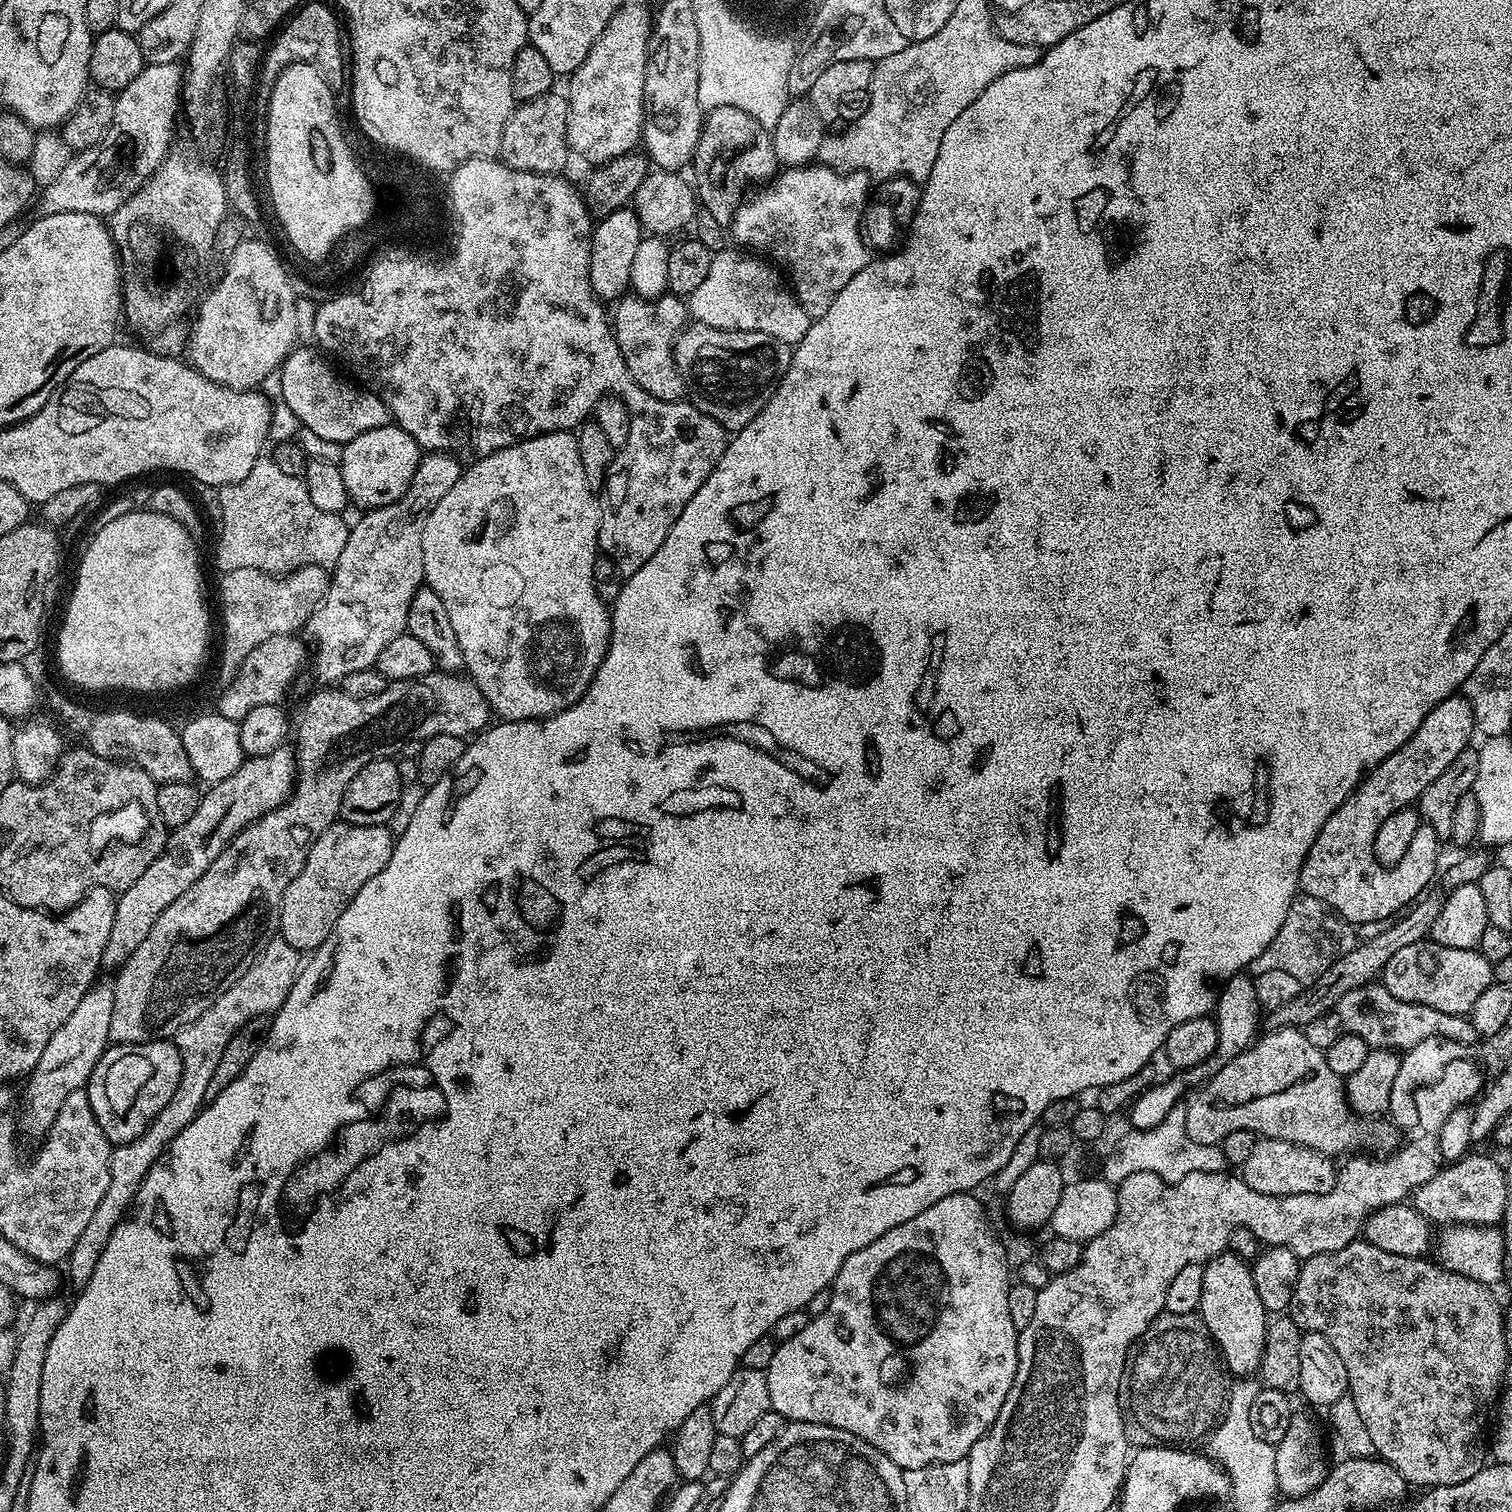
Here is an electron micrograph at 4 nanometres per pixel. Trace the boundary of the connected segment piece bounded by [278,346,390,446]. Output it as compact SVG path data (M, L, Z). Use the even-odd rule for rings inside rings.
M297 346L284 359L278 374L279 399L293 411L305 429L308 427L320 440L343 446L366 430L390 423L388 408L380 396L361 390L355 383L347 384L323 359L328 361L315 347Z

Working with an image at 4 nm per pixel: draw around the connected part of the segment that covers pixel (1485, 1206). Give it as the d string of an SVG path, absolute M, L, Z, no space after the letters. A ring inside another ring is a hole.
M1464 1156L1453 1164L1445 1163L1410 1197L1410 1203L1433 1225L1486 1224L1496 1226L1504 1219L1506 1210L1506 1174L1501 1161L1488 1156Z

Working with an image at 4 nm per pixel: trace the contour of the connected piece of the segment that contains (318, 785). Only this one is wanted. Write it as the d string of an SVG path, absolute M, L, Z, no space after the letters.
M433 670L418 678L393 680L386 686L386 690L382 690L382 694L374 694L374 698L350 698L350 694L340 691L339 687L336 686L324 686L321 689L321 692L314 693L305 702L304 713L300 716L300 729L297 732L295 729L294 732L294 740L296 736L296 744L294 743L297 771L296 786L293 788L288 801L282 806L270 810L262 818L258 818L250 826L242 829L229 842L226 850L222 850L222 854L218 854L218 858L214 858L210 870L206 870L206 874L202 874L202 878L198 878L198 882L194 882L194 886L190 886L190 890L186 890L186 894L182 894L182 898L174 898L174 902L170 902L170 906L166 906L166 910L162 910L162 914L158 914L158 922L154 922L150 934L146 934L142 946L138 946L138 950L134 950L134 954L119 965L118 971L115 973L115 975L117 974L116 984L111 985L113 1014L110 1019L110 1041L118 1044L144 1044L148 1040L163 1040L175 1037L177 1030L190 1022L194 1022L194 1018L198 1018L206 1010L210 1010L210 1006L214 1006L214 1002L222 994L226 994L226 990L230 990L230 986L234 986L234 982L238 982L238 978L242 978L242 974L246 974L246 970L250 970L250 966L254 966L254 962L260 957L264 947L277 935L280 927L280 903L286 886L290 886L290 882L296 877L298 870L302 870L302 866L306 866L306 854L310 854L315 840L331 824L337 823L340 816L340 807L342 806L342 794L346 794L346 786L350 786L350 778L354 778L354 774L358 774L358 770L362 770L362 766L366 766L375 760L395 757L408 740L425 741L438 734L454 734L465 738L471 737L473 734L479 734L489 727L494 716L482 694L482 690L478 688L476 683L467 675L455 672Z

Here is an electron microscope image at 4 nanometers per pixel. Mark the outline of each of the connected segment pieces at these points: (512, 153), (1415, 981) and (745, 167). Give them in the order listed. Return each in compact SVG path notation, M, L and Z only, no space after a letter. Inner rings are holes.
M547 92L513 107L506 122L506 130L502 130L502 146L499 151L506 166L547 176L555 176L565 171L563 168L567 166L568 156L570 157L566 134L568 102L561 93L559 96L558 92Z
M1425 938L1398 950L1398 954L1390 957L1390 962L1386 962L1382 973L1382 982L1386 990L1390 990L1394 998L1402 998L1402 1002L1418 1002L1418 1006L1430 1006L1430 1010L1442 1010L1442 1014L1468 1016L1482 990L1491 986L1494 977L1492 964L1486 958L1482 958L1482 954L1477 949L1442 946L1431 938Z
M718 106L703 117L696 152L690 172L696 175L694 191L699 207L722 225L731 225L732 215L745 199L747 184L760 186L771 181L778 172L778 161L772 149L771 135L760 127L746 110L734 106ZM723 152L736 152L724 160Z

